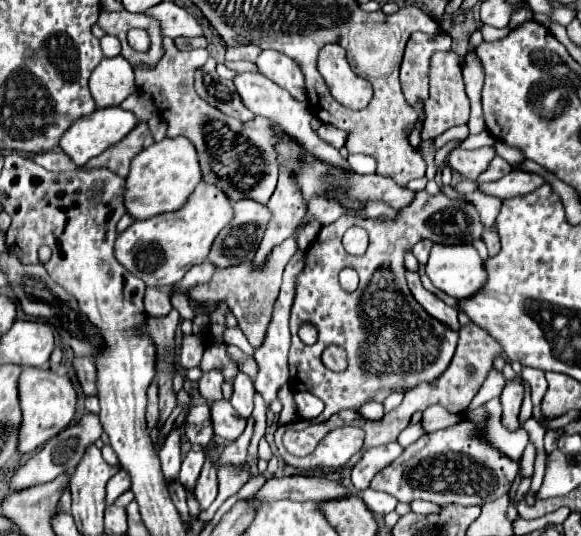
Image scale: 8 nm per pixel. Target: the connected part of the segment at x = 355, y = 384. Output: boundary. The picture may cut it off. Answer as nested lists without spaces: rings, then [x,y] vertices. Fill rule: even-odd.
[[[415,192],[415,198],[409,206],[397,210],[395,218],[385,218],[385,216],[377,216],[373,220],[361,220],[361,218],[349,218],[349,216],[341,216],[337,222],[323,226],[323,230],[319,232],[315,244],[311,244],[311,254],[305,260],[303,270],[297,274],[295,280],[295,300],[293,300],[293,308],[290,314],[290,332],[293,336],[293,342],[289,350],[289,386],[293,386],[295,390],[307,390],[313,396],[321,398],[325,402],[325,410],[321,416],[317,416],[315,420],[305,420],[305,422],[291,422],[291,424],[281,424],[275,430],[275,444],[279,448],[281,458],[295,468],[301,470],[315,470],[315,468],[333,468],[339,470],[343,468],[353,454],[357,454],[363,446],[363,436],[359,436],[359,428],[339,428],[333,430],[325,436],[325,440],[321,440],[321,444],[317,446],[317,450],[305,458],[295,458],[293,454],[289,454],[283,446],[281,446],[281,436],[287,428],[293,430],[303,430],[315,422],[325,422],[331,414],[337,414],[341,410],[359,410],[359,406],[363,406],[365,402],[383,402],[389,394],[393,392],[407,392],[417,384],[423,382],[431,382],[437,380],[449,366],[453,354],[455,354],[455,346],[457,346],[457,332],[451,330],[449,326],[441,324],[439,320],[435,320],[433,316],[427,316],[427,312],[421,308],[421,304],[417,304],[417,300],[413,298],[413,294],[407,288],[405,282],[405,266],[403,266],[403,252],[407,248],[411,248],[415,242],[427,238],[427,236],[435,236],[435,242],[439,244],[467,244],[473,242],[477,238],[481,238],[483,232],[483,224],[479,220],[477,210],[471,204],[463,204],[459,200],[451,200],[445,194],[437,194],[437,196],[429,196],[427,192]],[[351,226],[361,226],[367,230],[369,234],[369,248],[365,252],[365,256],[351,256],[345,252],[341,238],[345,234],[347,228]],[[345,266],[353,266],[357,270],[357,274],[361,276],[359,288],[355,292],[345,292],[339,286],[339,270]],[[303,324],[313,324],[317,328],[317,342],[313,346],[305,346],[299,338],[299,328]],[[327,346],[341,346],[343,350],[347,350],[347,370],[343,372],[331,372],[323,366],[321,362],[321,354]]]

